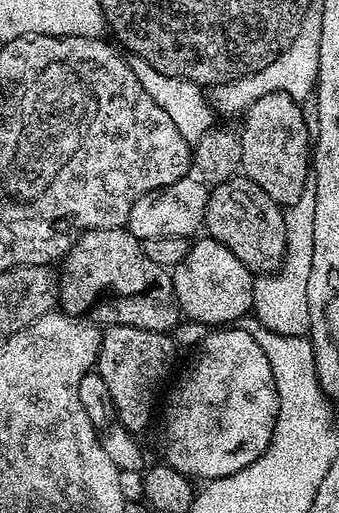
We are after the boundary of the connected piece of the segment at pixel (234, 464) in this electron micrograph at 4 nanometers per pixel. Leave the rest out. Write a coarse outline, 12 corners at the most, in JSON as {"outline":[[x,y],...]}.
{"outline":[[210,332],[165,404],[164,463],[251,466],[277,421],[259,342]]}

